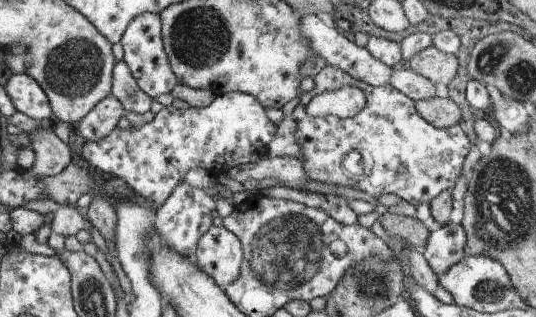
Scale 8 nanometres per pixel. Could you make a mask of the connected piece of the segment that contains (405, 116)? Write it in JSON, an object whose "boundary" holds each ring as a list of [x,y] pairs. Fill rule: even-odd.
{"boundary":[[[325,65],[313,78],[313,82],[315,87],[311,91],[302,93],[301,102],[292,115],[298,121],[296,137],[304,154],[304,159],[301,160],[302,167],[311,181],[329,183],[334,190],[351,186],[377,198],[385,197],[385,194],[397,194],[414,206],[431,203],[441,193],[453,190],[461,173],[461,165],[473,145],[459,124],[449,128],[435,128],[419,116],[411,98],[406,97],[390,84],[371,86],[365,81],[350,77],[337,67]],[[342,86],[355,86],[365,93],[367,102],[358,115],[351,118],[306,115],[305,107],[313,97],[337,90]]]}

